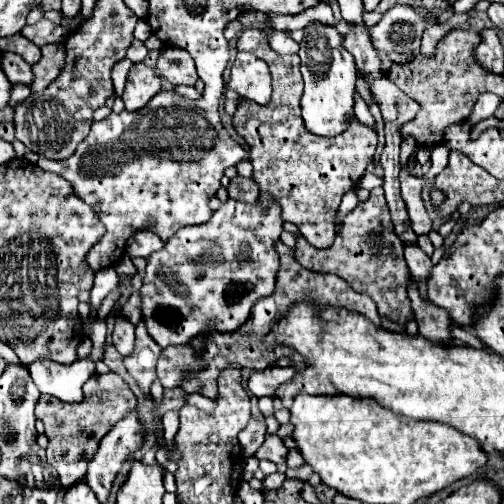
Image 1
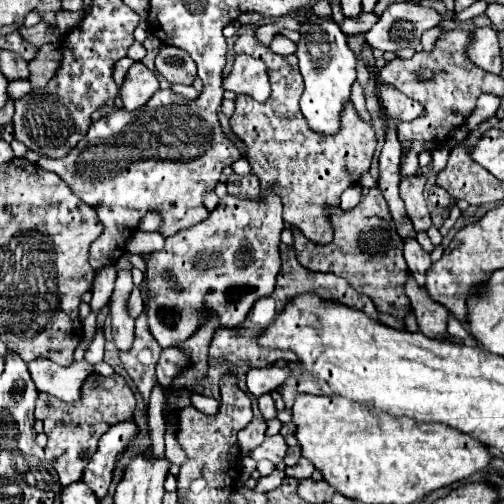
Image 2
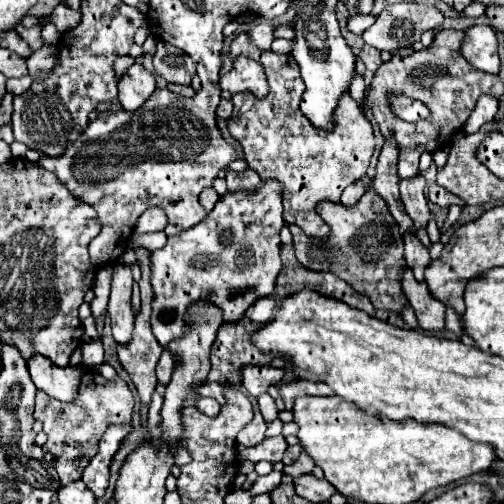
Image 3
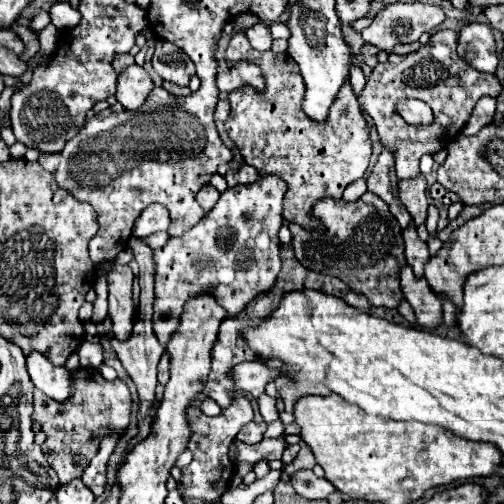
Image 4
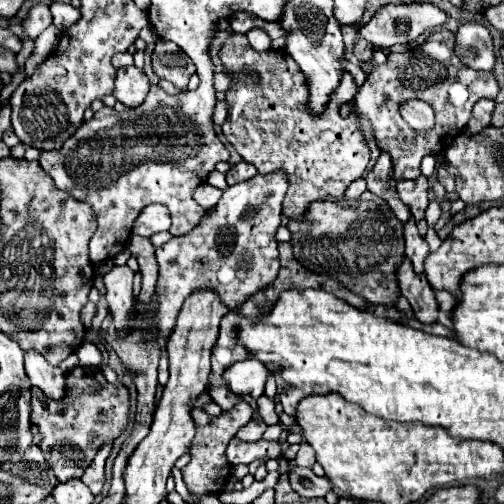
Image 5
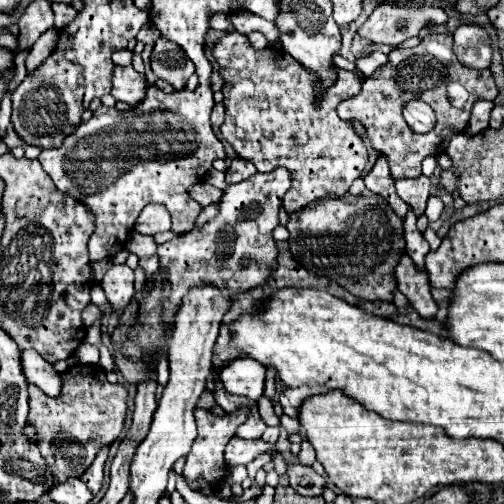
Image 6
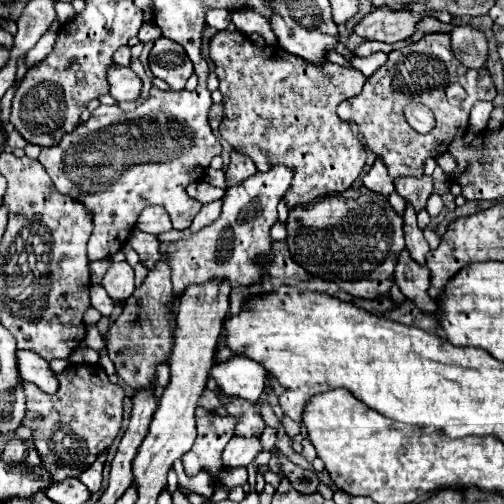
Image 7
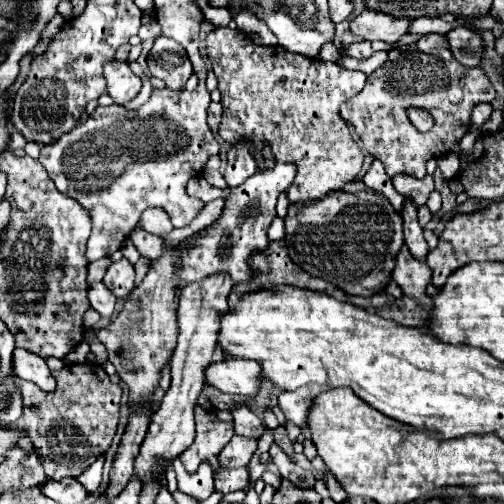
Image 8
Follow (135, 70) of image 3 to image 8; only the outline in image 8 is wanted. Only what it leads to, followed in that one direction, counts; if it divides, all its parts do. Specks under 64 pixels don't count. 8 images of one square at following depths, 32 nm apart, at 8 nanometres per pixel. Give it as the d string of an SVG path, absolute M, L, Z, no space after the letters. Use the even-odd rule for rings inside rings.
M116 60L104 66L104 76L108 82L108 94L114 98L116 104L124 104L136 98L142 88L140 78L130 70L130 66Z

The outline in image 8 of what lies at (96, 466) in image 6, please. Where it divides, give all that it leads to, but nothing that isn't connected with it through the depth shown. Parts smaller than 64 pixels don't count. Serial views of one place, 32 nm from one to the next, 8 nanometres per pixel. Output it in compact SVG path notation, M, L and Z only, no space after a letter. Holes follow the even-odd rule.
M100 456L100 460L96 460L96 464L92 464L92 468L88 468L86 472L82 472L82 474L78 476L80 484L82 484L90 494L96 492L98 486L100 486L100 482L102 482L102 464L104 464L104 458Z

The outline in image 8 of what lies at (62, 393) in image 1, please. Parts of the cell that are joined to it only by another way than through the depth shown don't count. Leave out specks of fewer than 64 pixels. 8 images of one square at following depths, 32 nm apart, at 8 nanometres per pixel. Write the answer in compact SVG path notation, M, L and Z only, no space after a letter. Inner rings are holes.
M16 348L16 356L14 356L14 372L18 378L22 380L30 380L36 386L40 386L44 392L54 392L56 390L56 380L52 376L52 372L46 366L46 360Z

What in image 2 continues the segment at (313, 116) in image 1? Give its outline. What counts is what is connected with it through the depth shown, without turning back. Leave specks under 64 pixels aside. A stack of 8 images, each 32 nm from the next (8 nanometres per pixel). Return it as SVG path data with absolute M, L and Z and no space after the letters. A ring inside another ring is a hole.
M308 18L308 22L300 28L302 38L298 42L298 60L300 72L304 76L304 94L300 98L302 114L310 126L310 130L318 134L336 134L340 130L340 114L350 102L350 90L356 80L356 58L348 52L344 40L346 36L340 32L334 20L326 18Z

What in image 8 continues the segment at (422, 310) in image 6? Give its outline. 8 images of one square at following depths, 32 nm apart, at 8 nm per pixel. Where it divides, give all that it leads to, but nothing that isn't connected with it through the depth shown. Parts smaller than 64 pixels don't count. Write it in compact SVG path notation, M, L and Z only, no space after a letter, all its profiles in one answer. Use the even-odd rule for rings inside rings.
M402 248L400 254L396 256L396 268L392 272L392 278L406 296L414 298L422 308L432 310L432 300L426 294L426 288L432 278L432 270L428 268L428 264L414 260L408 248Z

